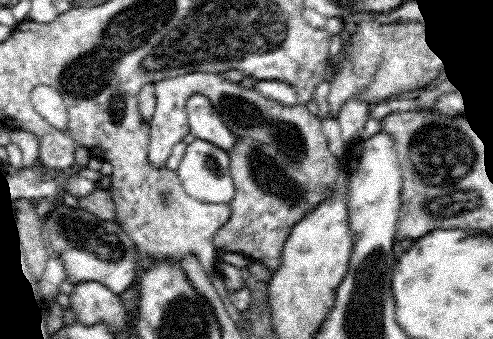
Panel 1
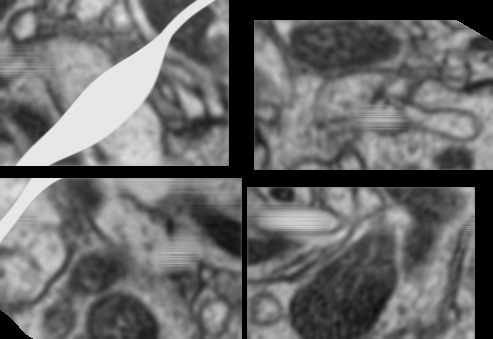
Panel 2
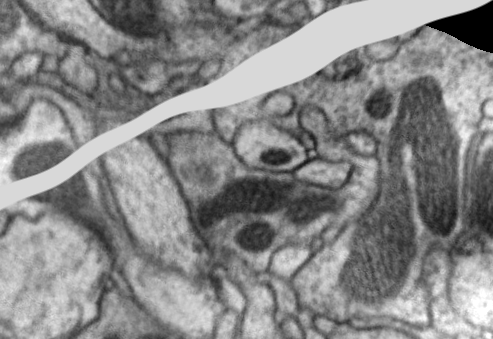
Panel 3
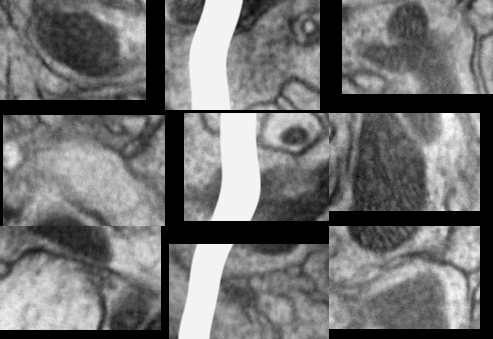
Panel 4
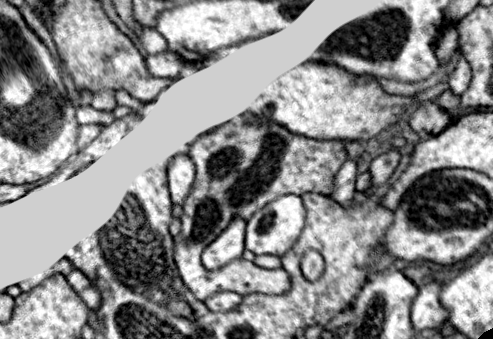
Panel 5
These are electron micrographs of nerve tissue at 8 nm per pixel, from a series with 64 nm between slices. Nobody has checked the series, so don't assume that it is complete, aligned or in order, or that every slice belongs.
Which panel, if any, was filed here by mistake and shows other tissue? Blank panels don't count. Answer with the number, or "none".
none

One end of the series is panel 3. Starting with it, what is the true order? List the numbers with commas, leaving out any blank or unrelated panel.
3, 5, 1, 4, 2

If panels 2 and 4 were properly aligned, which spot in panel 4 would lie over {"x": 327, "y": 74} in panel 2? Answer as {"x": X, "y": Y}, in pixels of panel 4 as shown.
{"x": 243, "y": 28}

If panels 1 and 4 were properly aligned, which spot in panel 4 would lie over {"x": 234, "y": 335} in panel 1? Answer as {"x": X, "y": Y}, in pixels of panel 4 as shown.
{"x": 62, "y": 87}

